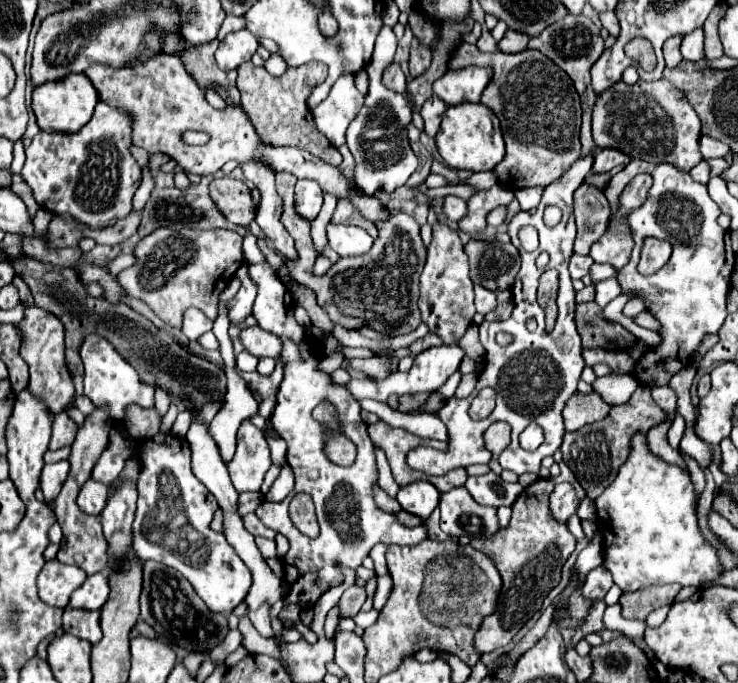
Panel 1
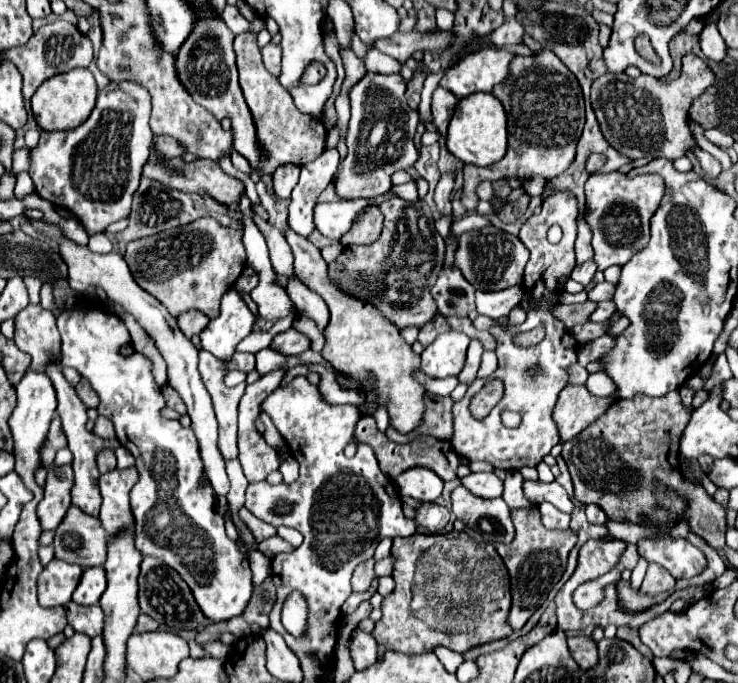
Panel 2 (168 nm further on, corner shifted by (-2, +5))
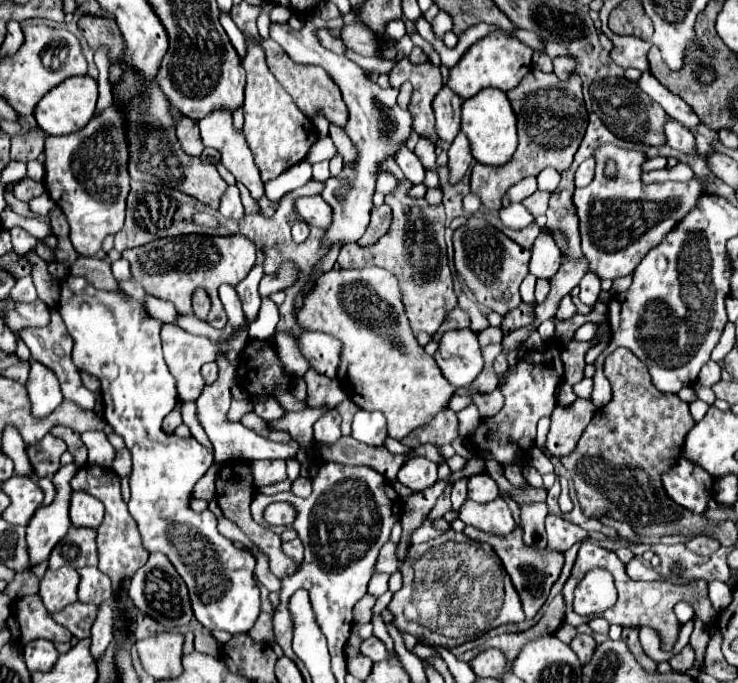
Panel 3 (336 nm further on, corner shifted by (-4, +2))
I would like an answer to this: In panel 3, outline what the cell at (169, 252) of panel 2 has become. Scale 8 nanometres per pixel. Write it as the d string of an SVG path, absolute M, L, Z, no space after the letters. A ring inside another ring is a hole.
M184 235L166 237L146 243L138 249L128 249L122 257L130 263L132 279L138 281L146 293L172 301L180 315L192 315L192 291L204 287L212 299L208 323L212 327L226 325L226 311L218 301L218 287L222 283L240 283L256 261L256 247L242 235L232 237L206 237L206 235Z

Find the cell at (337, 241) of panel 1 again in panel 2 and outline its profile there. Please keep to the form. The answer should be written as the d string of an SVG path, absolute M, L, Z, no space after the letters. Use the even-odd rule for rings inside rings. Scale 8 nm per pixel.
M366 200L318 204L314 210L316 230L320 230L326 238L340 240L352 228L352 220L356 218L358 210L362 210L362 206L366 204Z

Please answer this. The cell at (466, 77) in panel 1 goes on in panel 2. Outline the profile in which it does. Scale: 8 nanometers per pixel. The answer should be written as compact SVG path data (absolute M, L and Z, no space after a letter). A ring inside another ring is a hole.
M478 50L474 54L468 54L466 58L462 58L450 70L446 70L446 74L440 80L440 86L450 90L458 100L468 94L474 94L474 92L490 92L498 82L502 82L506 78L508 64L512 58L514 58L514 54L510 54L506 50Z

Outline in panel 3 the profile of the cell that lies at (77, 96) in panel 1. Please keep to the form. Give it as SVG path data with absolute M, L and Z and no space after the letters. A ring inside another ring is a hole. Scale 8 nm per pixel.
M90 75L70 77L62 81L62 85L56 85L50 93L46 93L46 97L42 97L42 101L36 105L34 115L36 115L38 127L46 135L66 135L66 133L78 131L86 127L86 123L94 115L96 99L98 99L98 83Z

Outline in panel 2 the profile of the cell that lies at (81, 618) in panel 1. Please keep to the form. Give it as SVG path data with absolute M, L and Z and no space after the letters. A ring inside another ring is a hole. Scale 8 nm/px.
M68 602L64 606L66 616L68 616L68 624L82 634L88 634L90 638L94 638L96 634L100 634L100 630L104 630L104 612L100 610L100 606L80 606L76 602Z

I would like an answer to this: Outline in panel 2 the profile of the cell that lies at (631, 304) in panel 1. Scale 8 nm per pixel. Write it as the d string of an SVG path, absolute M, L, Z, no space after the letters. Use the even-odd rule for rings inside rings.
M616 311L607 321L604 321L602 323L595 323L588 321L585 324L578 324L574 326L574 328L572 328L570 332L574 336L578 344L582 345L584 344L584 342L591 341L597 337L605 335L606 330L610 325L610 322L618 320L621 317L622 314Z

